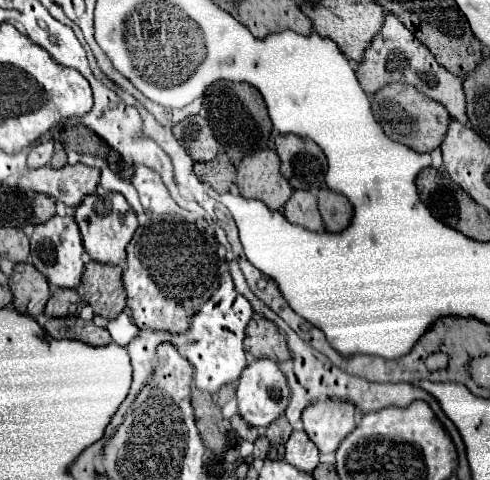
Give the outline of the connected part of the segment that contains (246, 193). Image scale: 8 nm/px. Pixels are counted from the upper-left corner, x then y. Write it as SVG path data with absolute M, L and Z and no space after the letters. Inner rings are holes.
M271 149L243 157L237 167L237 187L245 199L259 199L269 209L281 209L291 197L291 185L279 173L279 155Z

